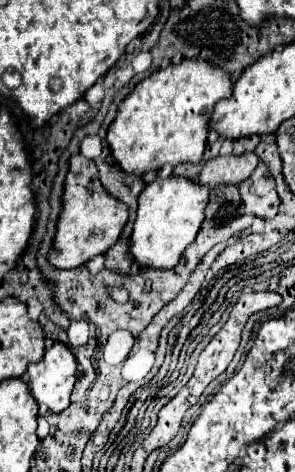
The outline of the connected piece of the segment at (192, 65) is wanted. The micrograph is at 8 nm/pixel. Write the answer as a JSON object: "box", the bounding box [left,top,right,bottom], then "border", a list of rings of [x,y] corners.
{"box":[107,59,233,175],"border":[[[183,59],[177,65],[169,65],[165,69],[153,71],[149,77],[141,79],[135,85],[135,89],[119,103],[117,117],[109,125],[107,143],[111,147],[111,153],[117,165],[127,173],[143,175],[143,173],[161,169],[165,163],[177,165],[177,163],[201,161],[201,155],[207,147],[207,131],[209,131],[209,119],[211,119],[213,107],[221,99],[229,99],[231,93],[233,93],[231,73],[223,71],[221,67],[213,67],[209,61]]]}

